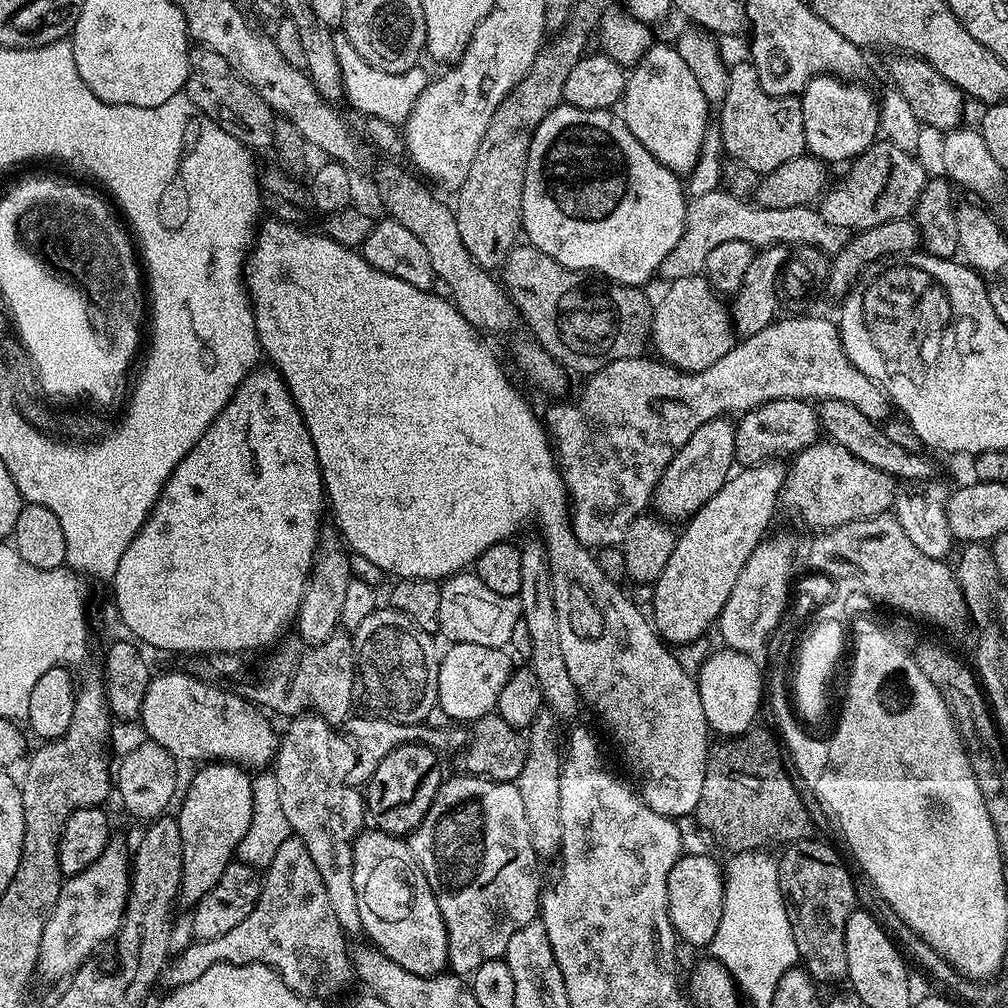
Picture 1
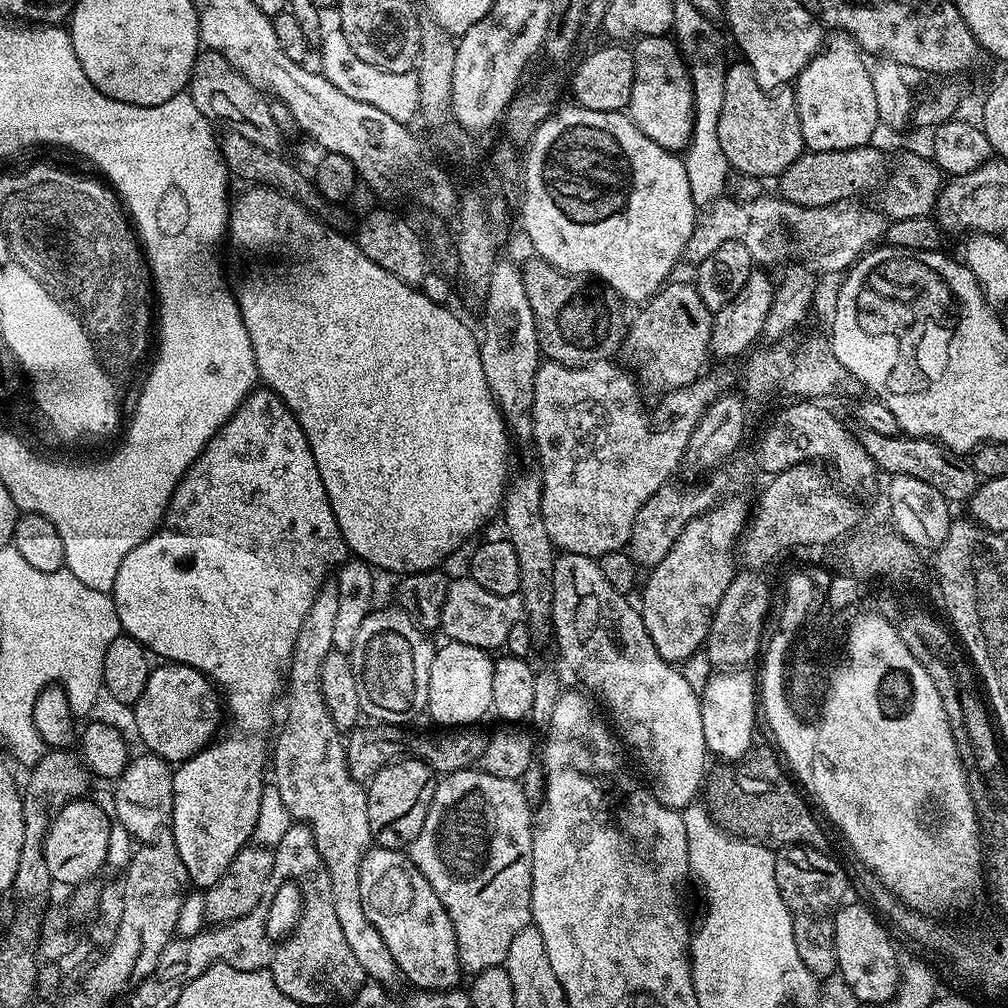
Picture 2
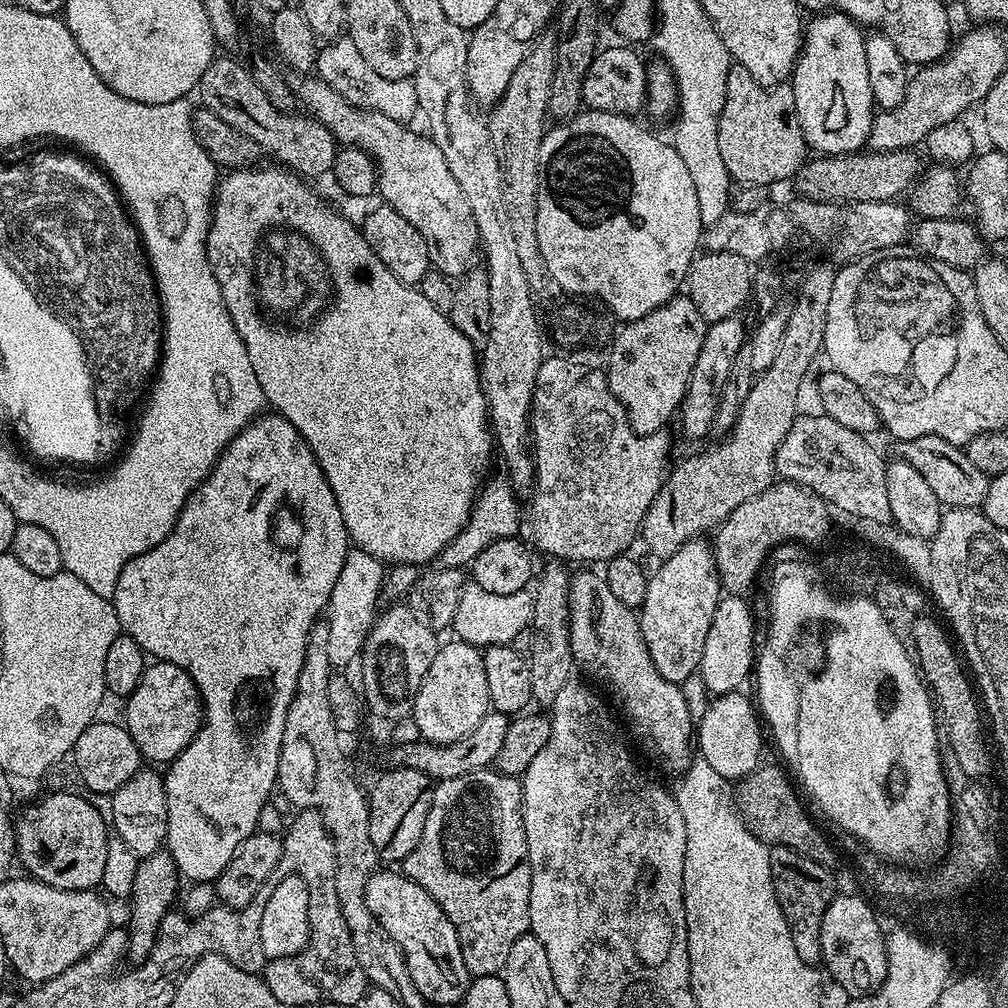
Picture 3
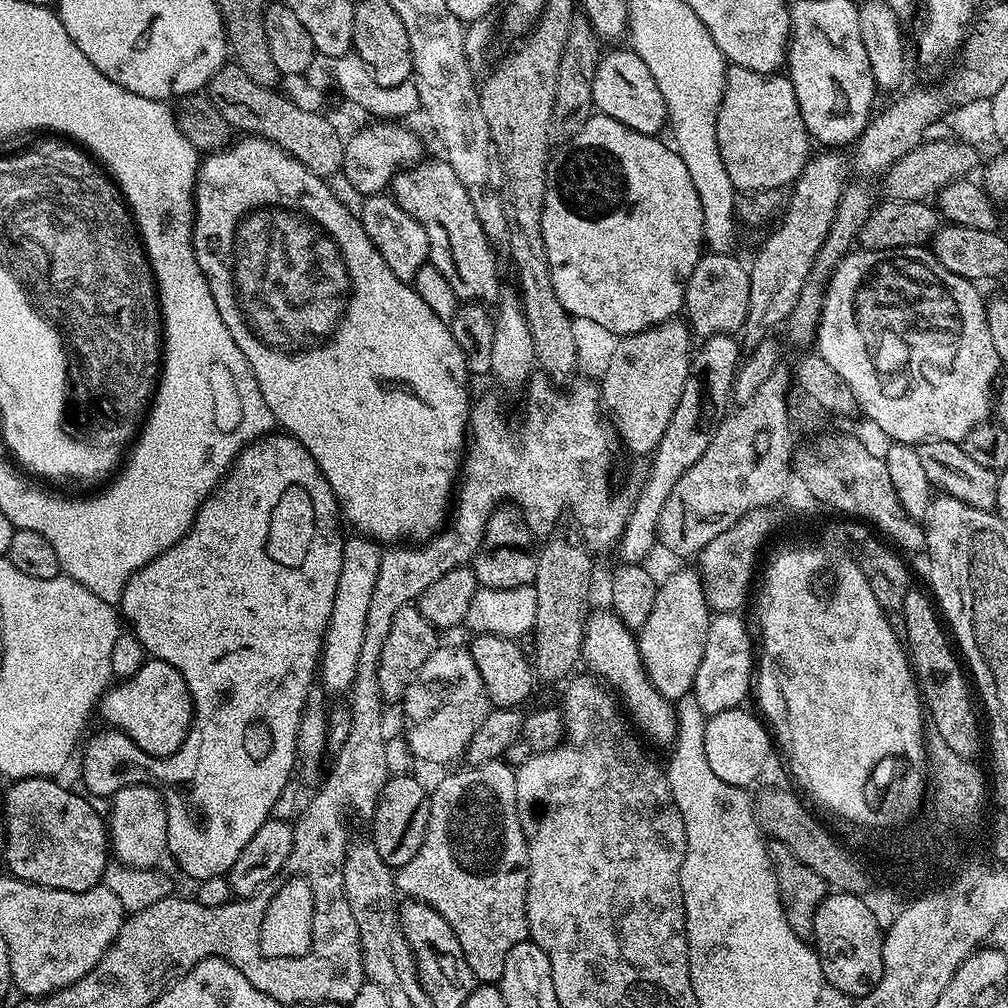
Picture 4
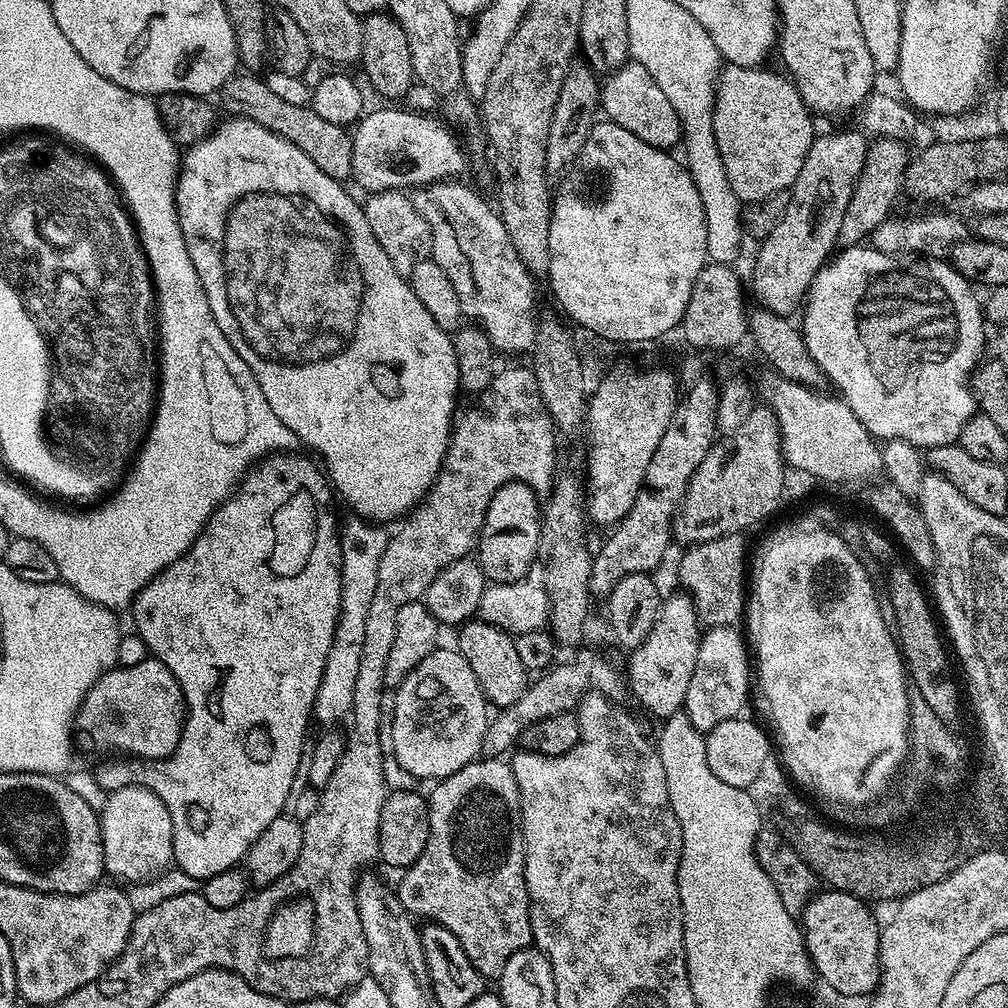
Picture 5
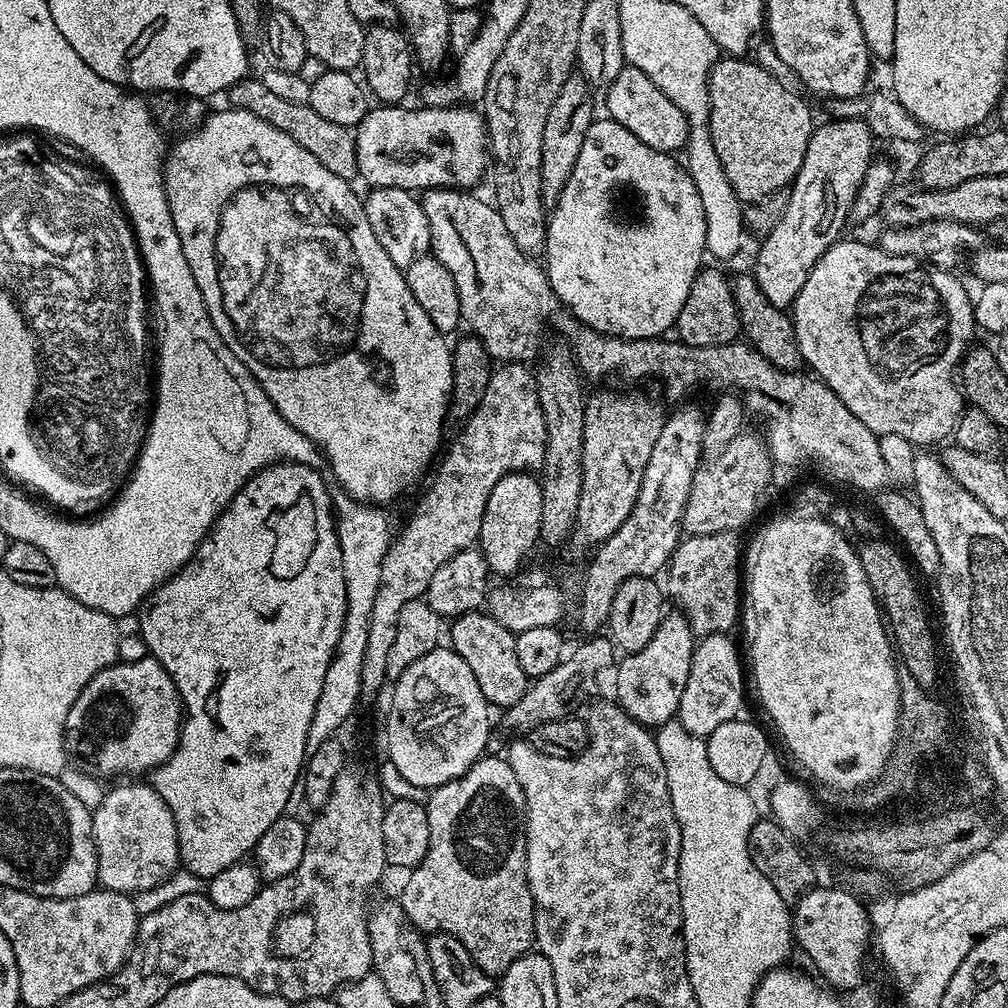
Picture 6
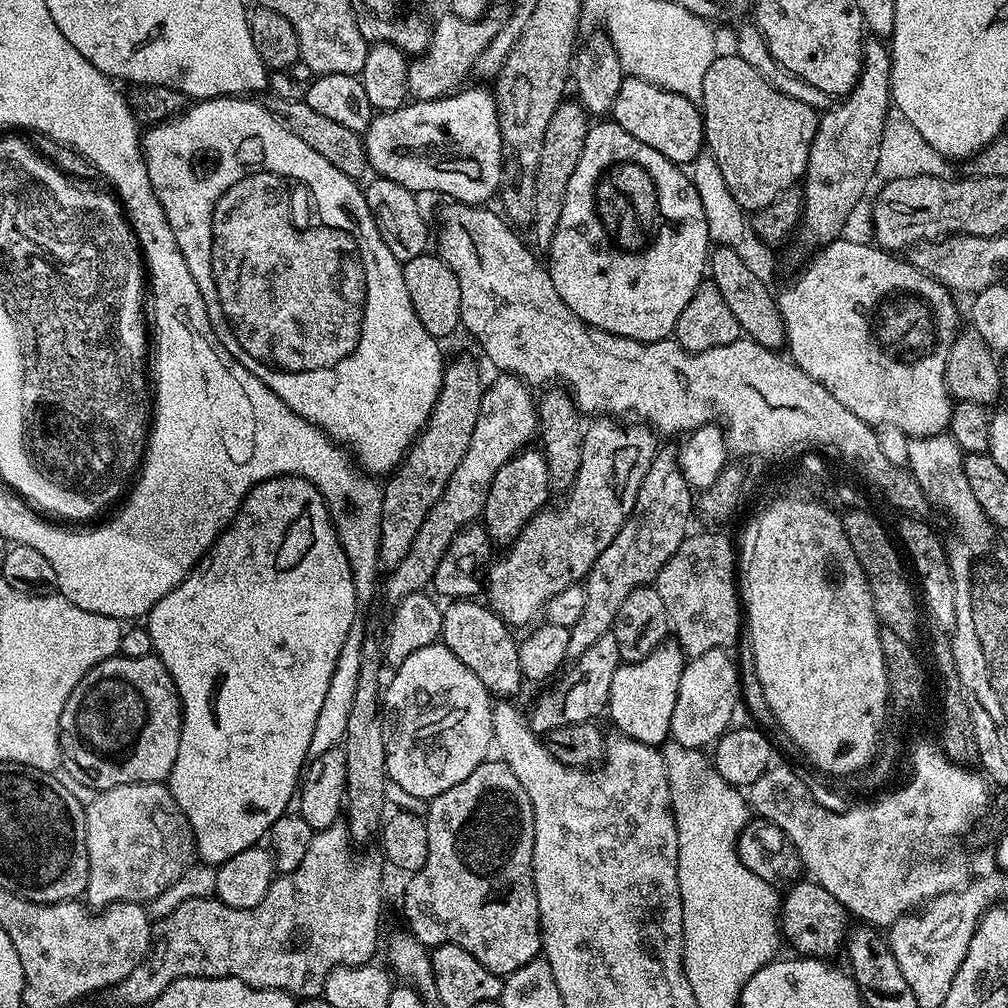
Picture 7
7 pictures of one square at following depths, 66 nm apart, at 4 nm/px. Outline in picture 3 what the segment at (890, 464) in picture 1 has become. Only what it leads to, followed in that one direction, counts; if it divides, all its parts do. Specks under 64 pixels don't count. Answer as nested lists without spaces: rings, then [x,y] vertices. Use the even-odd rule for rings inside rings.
[[[926,434],[922,438],[899,441],[895,446],[895,455],[922,474],[923,480],[934,490],[938,502],[945,509],[979,509],[983,505],[990,477],[970,463],[961,445],[946,442],[946,438],[938,438],[934,434]]]

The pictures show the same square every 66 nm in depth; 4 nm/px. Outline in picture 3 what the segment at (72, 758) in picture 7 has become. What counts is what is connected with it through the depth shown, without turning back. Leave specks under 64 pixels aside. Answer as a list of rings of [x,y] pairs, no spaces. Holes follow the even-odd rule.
[[[165,660],[145,667],[138,686],[126,698],[125,704],[128,705],[124,708],[123,727],[126,732],[128,727],[135,751],[145,761],[157,760],[161,766],[167,765],[175,756],[182,754],[186,746],[190,746],[204,722],[204,701],[190,674]]]

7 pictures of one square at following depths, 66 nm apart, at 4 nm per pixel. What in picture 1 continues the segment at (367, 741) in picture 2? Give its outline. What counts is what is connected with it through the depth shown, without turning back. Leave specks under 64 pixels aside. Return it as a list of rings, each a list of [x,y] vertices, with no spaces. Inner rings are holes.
[[[356,714],[345,720],[342,725],[343,731],[348,731],[348,736],[352,739],[352,748],[356,751],[356,757],[348,768],[348,776],[346,775],[347,783],[353,786],[367,785],[374,770],[378,770],[378,762],[382,762],[382,758],[386,758],[386,754],[390,754],[390,750],[394,750],[397,746],[425,744],[427,748],[433,748],[437,754],[444,757],[451,752],[460,754],[469,745],[470,732],[463,723],[456,722],[448,726],[452,728],[431,728],[430,725],[428,722],[395,724],[392,720],[367,714]]]

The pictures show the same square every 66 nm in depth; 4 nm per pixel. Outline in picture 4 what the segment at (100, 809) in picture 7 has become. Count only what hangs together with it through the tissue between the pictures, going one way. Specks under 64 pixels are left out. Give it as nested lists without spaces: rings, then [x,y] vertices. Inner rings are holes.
[[[130,784],[126,788],[117,788],[110,801],[111,813],[106,827],[110,833],[110,848],[115,859],[137,870],[155,869],[159,860],[168,852],[168,815],[159,791],[147,784]]]

